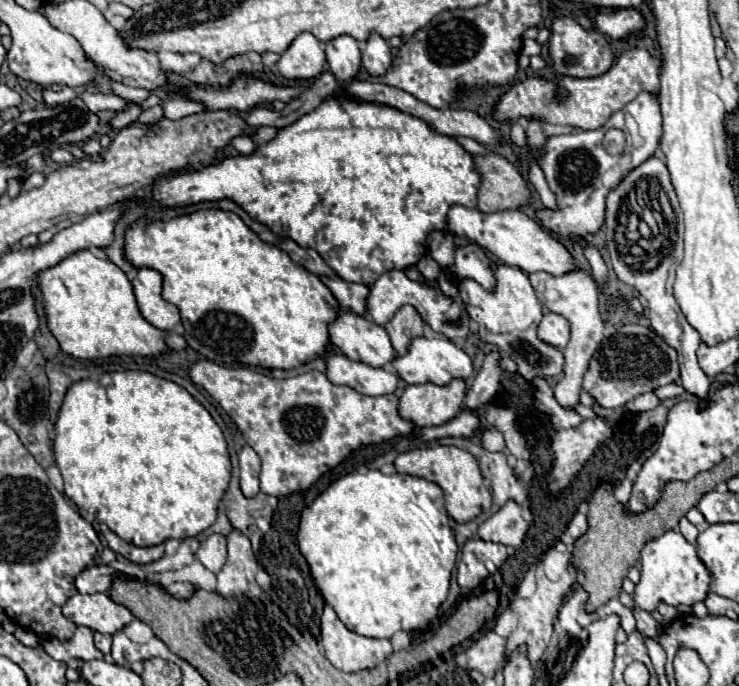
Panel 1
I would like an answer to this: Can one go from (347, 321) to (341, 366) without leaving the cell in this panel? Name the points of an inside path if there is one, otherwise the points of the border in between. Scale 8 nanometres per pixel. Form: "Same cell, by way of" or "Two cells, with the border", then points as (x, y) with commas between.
Two cells, with the border (336, 351), (343, 353), (343, 355), (346, 355), (348, 358), (350, 358), (350, 360), (364, 362), (364, 364), (374, 366), (374, 368), (388, 367)

